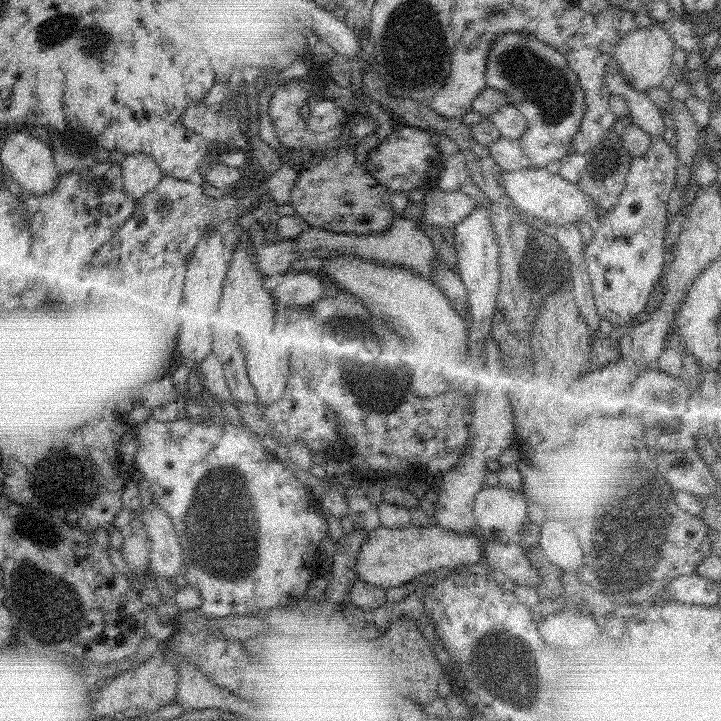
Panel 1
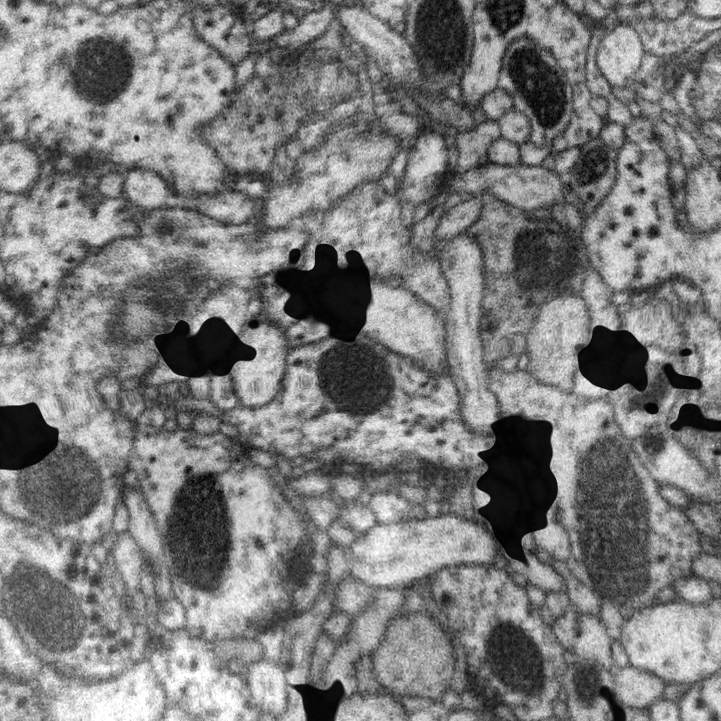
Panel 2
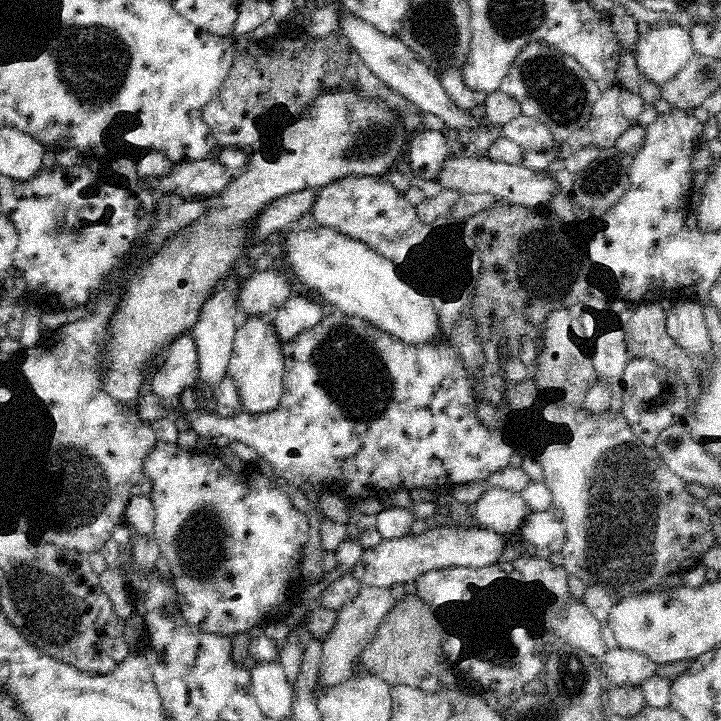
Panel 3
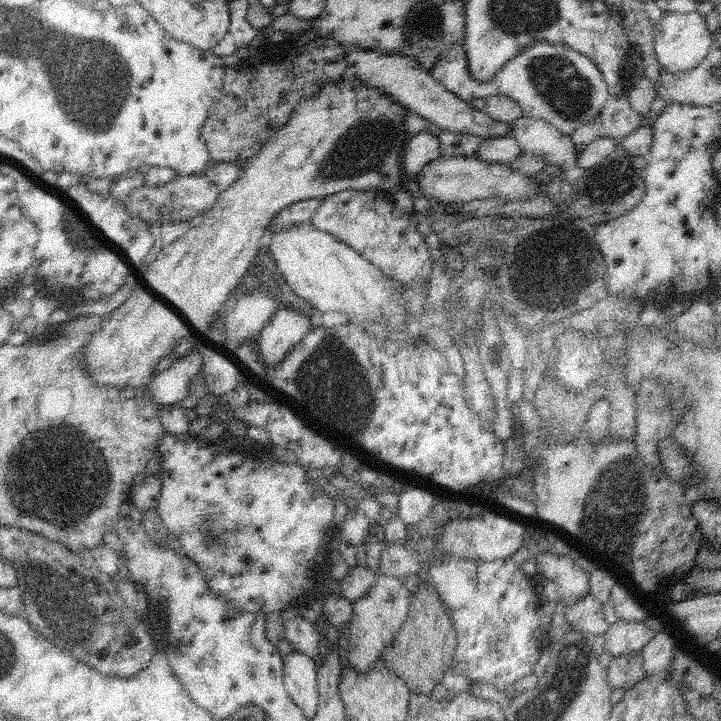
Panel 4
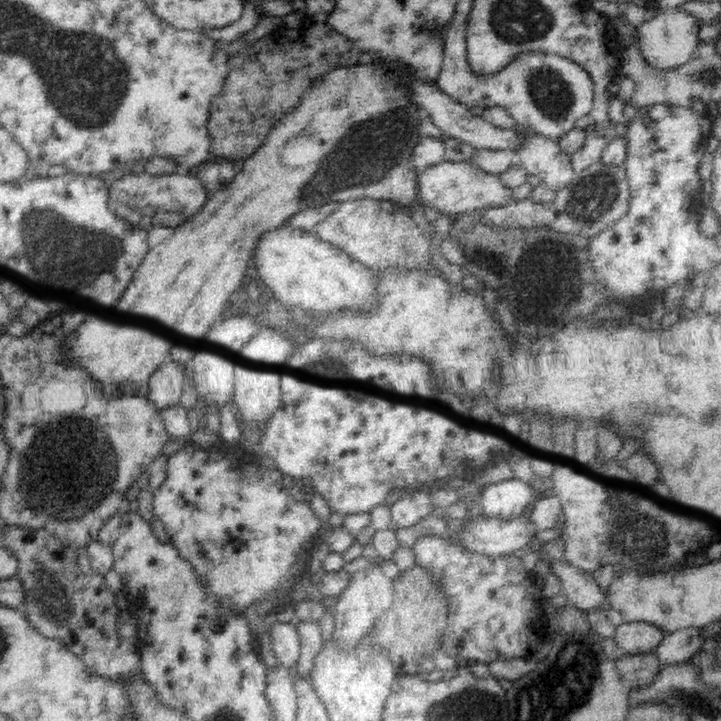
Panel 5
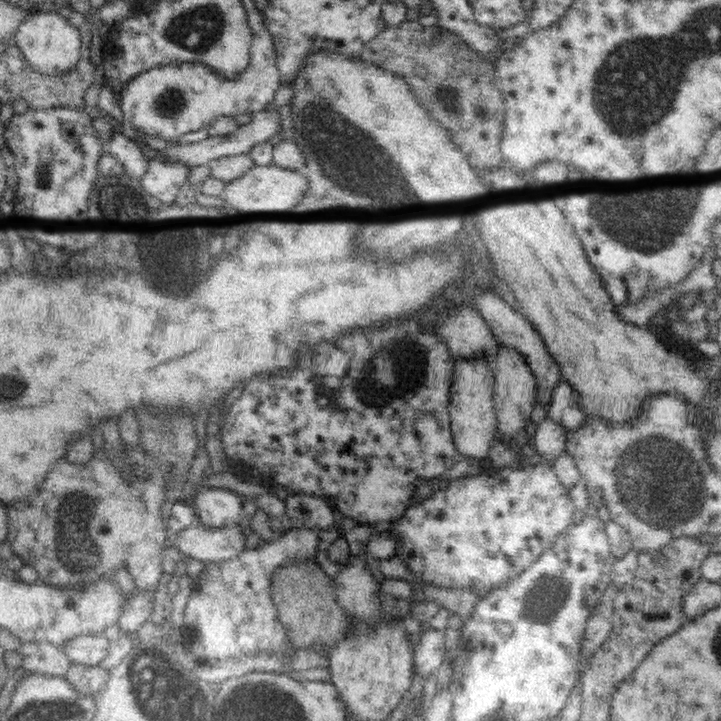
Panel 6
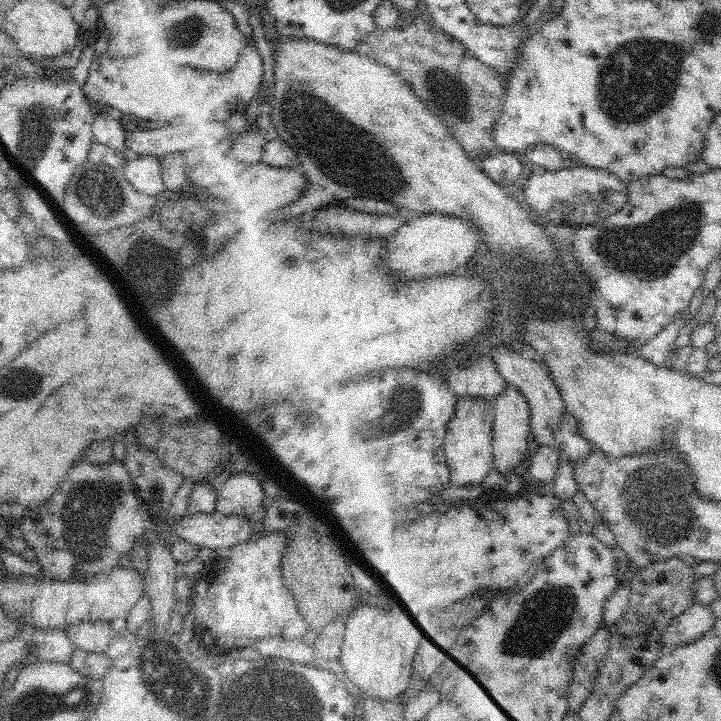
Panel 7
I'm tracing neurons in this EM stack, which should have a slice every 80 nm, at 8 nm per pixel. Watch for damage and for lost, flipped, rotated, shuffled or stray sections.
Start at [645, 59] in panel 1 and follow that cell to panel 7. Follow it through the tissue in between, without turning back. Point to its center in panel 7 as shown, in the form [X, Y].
[40, 29]

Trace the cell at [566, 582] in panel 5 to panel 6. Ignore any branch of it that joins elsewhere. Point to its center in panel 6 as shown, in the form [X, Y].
[138, 609]

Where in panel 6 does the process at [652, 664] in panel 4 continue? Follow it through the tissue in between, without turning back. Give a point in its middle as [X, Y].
[44, 659]

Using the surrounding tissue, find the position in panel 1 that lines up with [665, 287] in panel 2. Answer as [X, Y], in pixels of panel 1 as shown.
[649, 321]

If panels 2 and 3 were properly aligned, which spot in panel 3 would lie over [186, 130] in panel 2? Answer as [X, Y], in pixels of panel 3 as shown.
[180, 114]

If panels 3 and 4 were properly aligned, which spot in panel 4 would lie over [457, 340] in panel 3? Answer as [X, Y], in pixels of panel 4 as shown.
[443, 347]

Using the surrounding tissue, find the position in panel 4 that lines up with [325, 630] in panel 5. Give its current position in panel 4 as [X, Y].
[346, 633]

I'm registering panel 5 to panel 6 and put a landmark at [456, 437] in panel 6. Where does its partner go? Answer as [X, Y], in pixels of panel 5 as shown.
[267, 433]

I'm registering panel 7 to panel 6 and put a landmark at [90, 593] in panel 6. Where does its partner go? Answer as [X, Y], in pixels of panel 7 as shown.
[100, 583]

